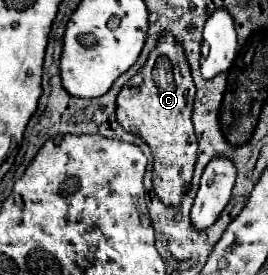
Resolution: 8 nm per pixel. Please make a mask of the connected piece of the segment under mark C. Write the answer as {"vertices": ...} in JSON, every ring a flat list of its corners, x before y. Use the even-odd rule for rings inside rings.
{"vertices":[[170,32,160,36,156,48,150,52,146,64,136,76,132,76,118,94,116,118,132,134,140,136,152,150,154,156,154,192,164,204,180,204,188,192,194,164,196,164,196,134,192,126,192,104,194,104,194,82,190,66,180,50,180,42]]}

